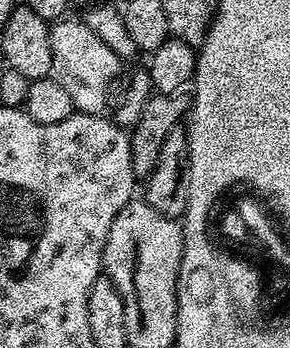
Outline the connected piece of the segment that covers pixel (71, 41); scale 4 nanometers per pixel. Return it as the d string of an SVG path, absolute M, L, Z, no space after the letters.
M59 20L50 27L51 31L51 55L53 56L53 68L51 73L69 92L69 100L73 100L76 111L85 114L97 114L104 108L107 102L107 93L111 90L111 85L115 82L115 77L119 74L121 60L113 52L113 48L105 45L104 41L89 28L86 22L76 20L67 22Z

